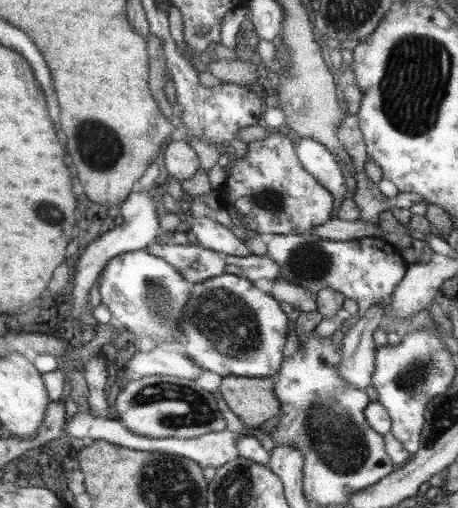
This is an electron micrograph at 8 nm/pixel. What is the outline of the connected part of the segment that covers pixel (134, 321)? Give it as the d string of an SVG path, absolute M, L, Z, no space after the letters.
M143 249L111 258L103 272L98 278L101 300L116 320L139 339L156 336L162 342L177 342L192 286L171 264Z

